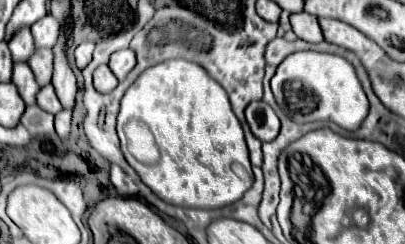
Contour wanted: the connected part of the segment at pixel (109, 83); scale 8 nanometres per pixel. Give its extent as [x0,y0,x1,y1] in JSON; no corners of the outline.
[93,65,117,93]

